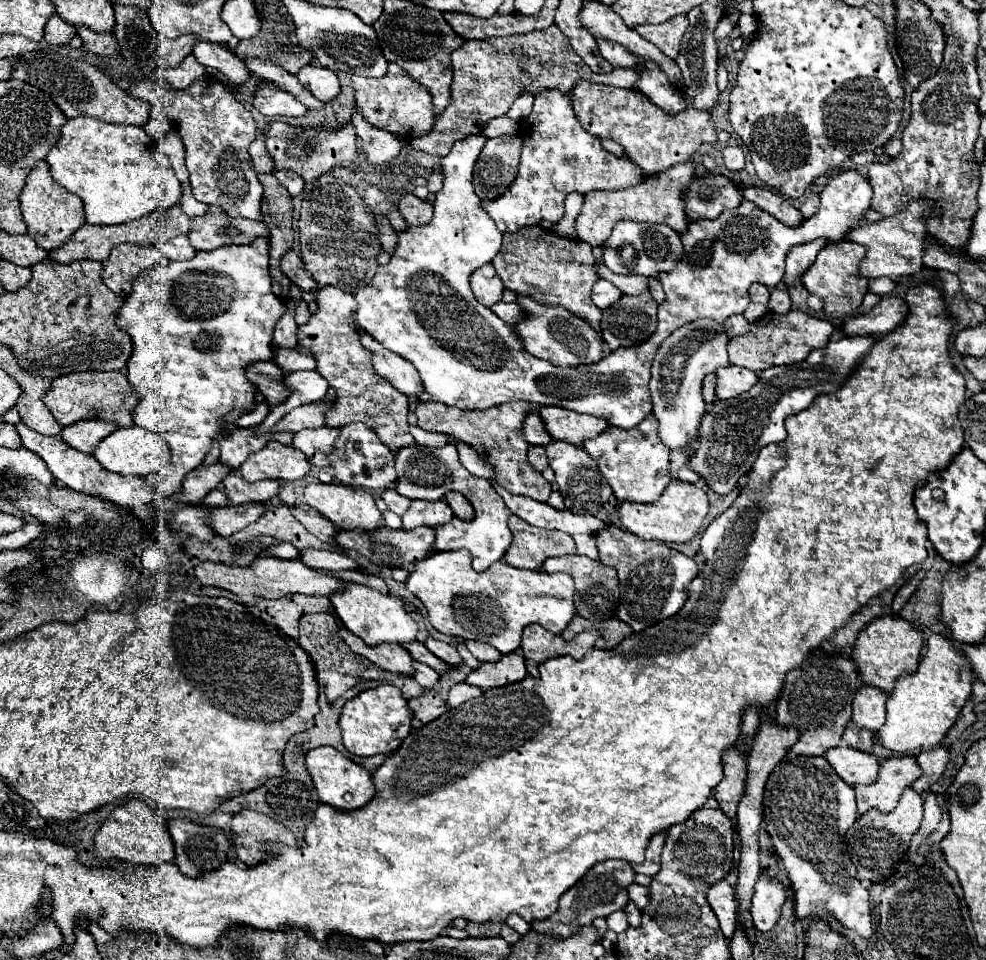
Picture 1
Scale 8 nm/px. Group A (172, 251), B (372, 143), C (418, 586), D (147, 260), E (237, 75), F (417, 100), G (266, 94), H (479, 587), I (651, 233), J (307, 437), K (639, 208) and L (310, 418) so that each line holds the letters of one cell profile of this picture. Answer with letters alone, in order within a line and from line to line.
A
B
C H
D
E
F
G
I
J
K
L

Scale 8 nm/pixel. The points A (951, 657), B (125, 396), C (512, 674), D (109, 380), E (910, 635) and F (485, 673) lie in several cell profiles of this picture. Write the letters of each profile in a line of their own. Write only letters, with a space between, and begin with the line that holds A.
A
B D
C F
E

